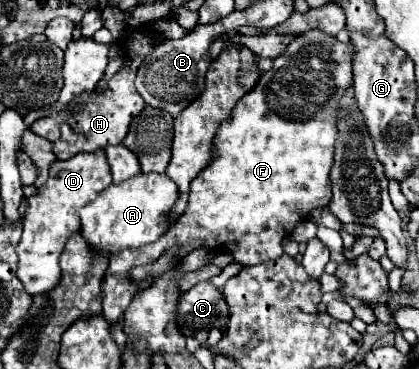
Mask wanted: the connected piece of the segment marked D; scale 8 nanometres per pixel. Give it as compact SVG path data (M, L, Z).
M104 151L80 153L66 161L54 161L50 167L48 181L38 189L36 195L28 197L28 211L24 215L22 239L16 247L18 253L18 279L24 283L30 295L44 295L60 283L60 265L58 259L64 251L66 241L80 229L78 211L96 199L112 183L110 167L106 163Z

